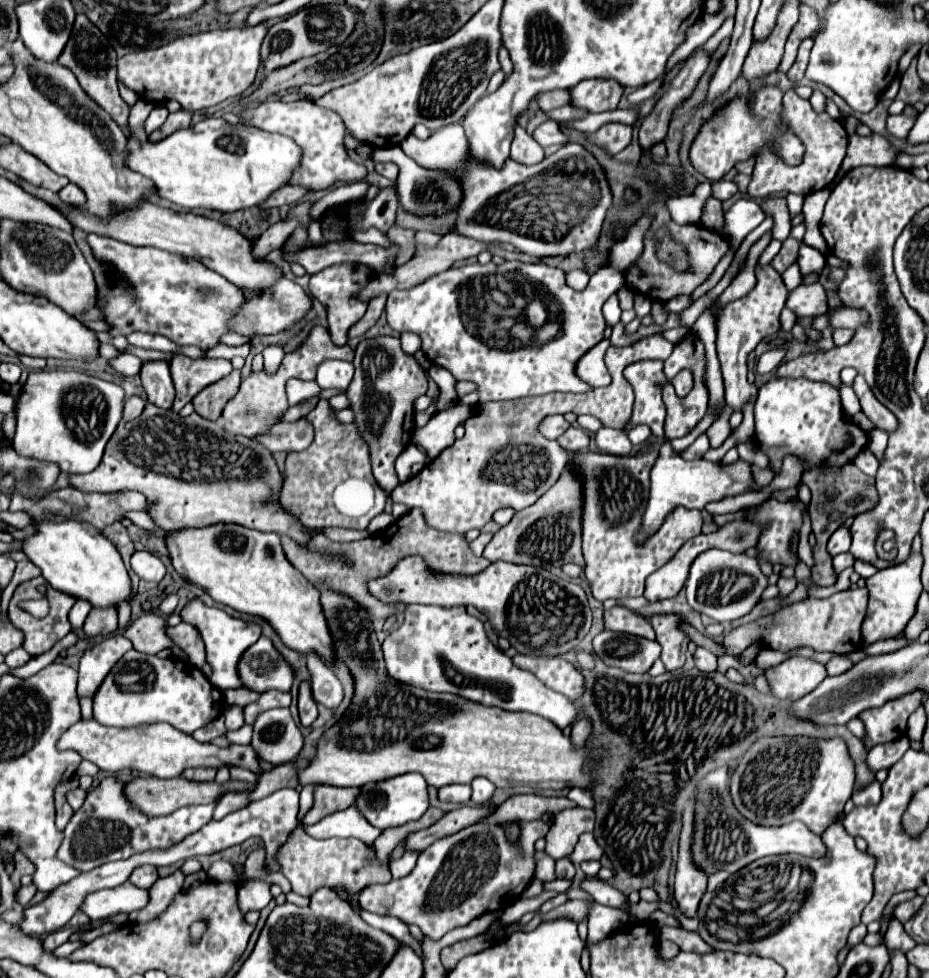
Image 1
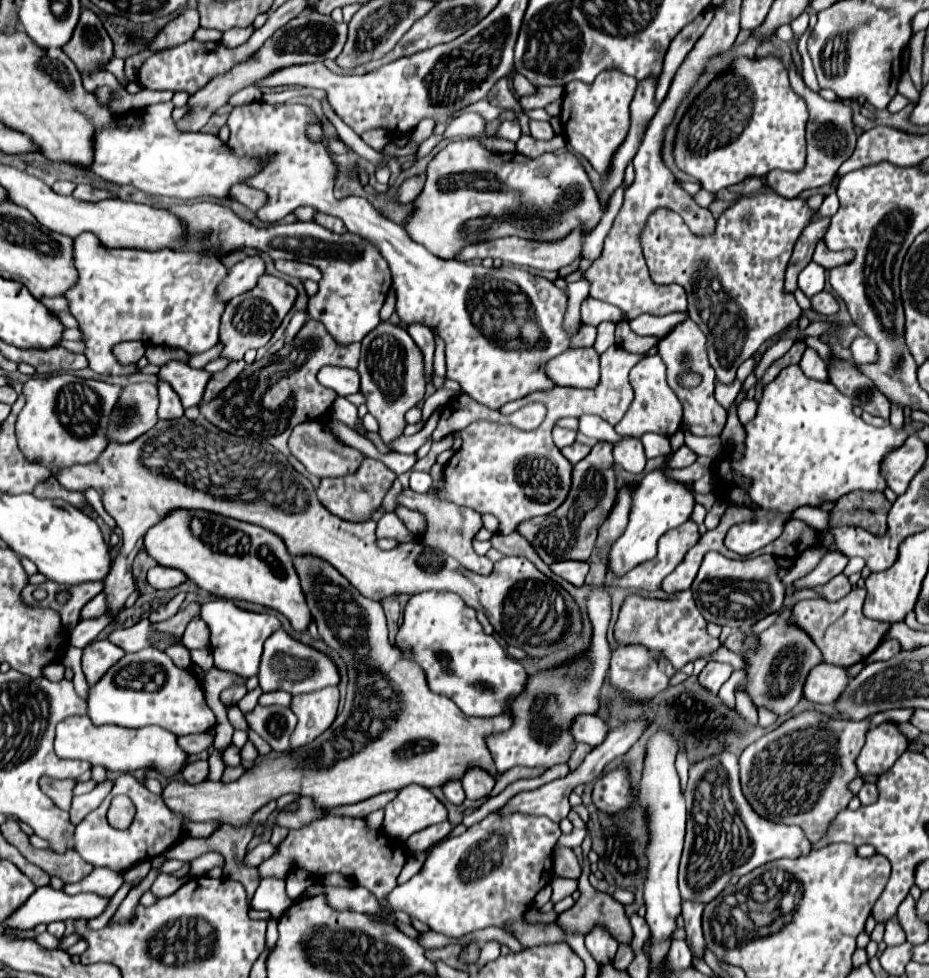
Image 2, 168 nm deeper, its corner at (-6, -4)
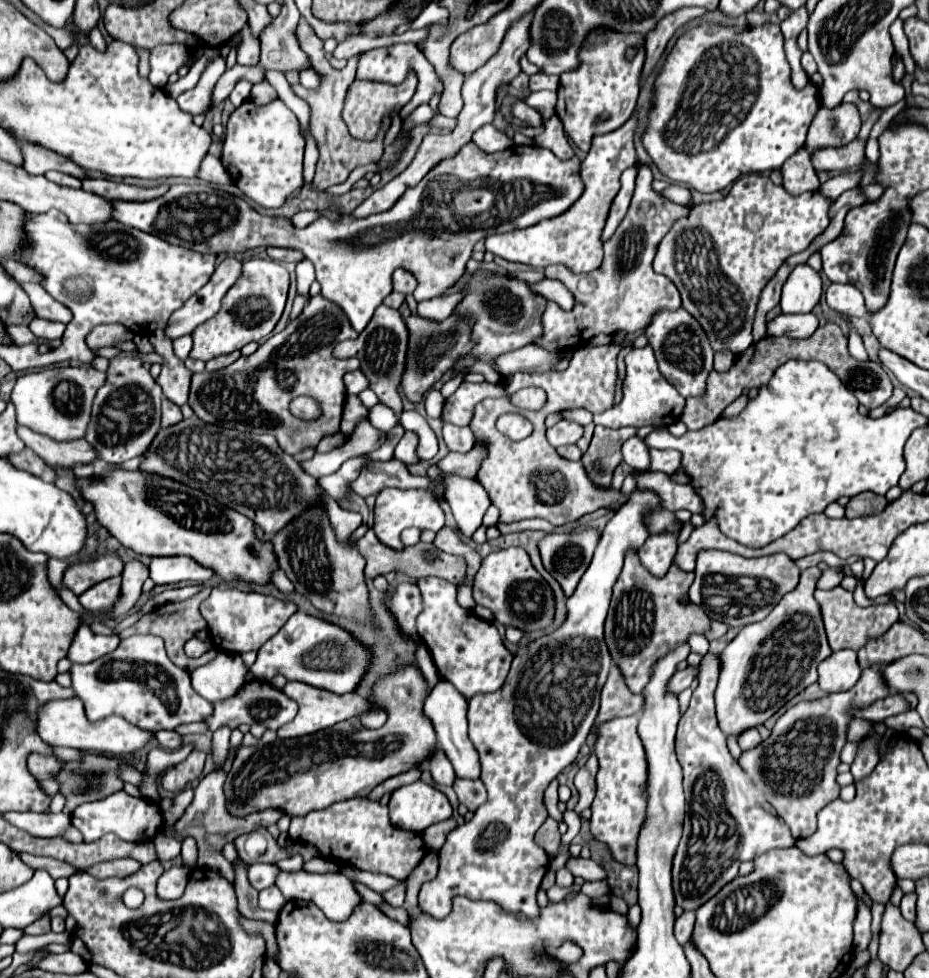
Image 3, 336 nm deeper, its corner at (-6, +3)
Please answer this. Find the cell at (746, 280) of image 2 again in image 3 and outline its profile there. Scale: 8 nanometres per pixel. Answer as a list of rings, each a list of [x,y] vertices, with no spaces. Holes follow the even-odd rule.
[[[744,175],[734,183],[724,199],[692,205],[690,215],[674,223],[674,227],[658,245],[654,271],[666,275],[678,287],[682,295],[682,307],[704,327],[714,351],[730,349],[732,353],[742,353],[752,345],[752,321],[760,291],[790,255],[808,249],[810,243],[824,233],[824,229],[830,225],[830,205],[832,199],[824,197],[820,191],[786,195],[782,185],[774,185],[764,175]]]

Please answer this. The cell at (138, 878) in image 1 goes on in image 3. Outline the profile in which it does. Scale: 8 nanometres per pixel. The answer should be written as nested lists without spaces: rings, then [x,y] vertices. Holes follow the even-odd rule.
[[[172,867],[168,871],[164,871],[158,879],[158,885],[156,885],[156,895],[160,899],[178,899],[184,889],[186,889],[186,883],[188,883],[188,877],[190,877],[190,869],[188,867]]]

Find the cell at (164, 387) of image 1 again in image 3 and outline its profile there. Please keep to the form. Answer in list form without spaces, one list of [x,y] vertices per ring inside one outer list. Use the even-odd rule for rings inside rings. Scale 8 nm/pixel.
[[[168,399],[162,401],[162,427],[172,427],[174,423],[180,423],[182,421],[182,413],[180,413],[180,407],[170,403]]]

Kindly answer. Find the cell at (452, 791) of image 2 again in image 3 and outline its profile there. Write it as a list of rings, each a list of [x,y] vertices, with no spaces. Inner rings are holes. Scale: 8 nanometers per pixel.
[[[436,747],[434,755],[428,759],[428,769],[432,773],[432,779],[438,785],[452,785],[454,779],[456,779],[452,763],[450,763],[450,759],[446,757],[446,753],[440,747]]]

